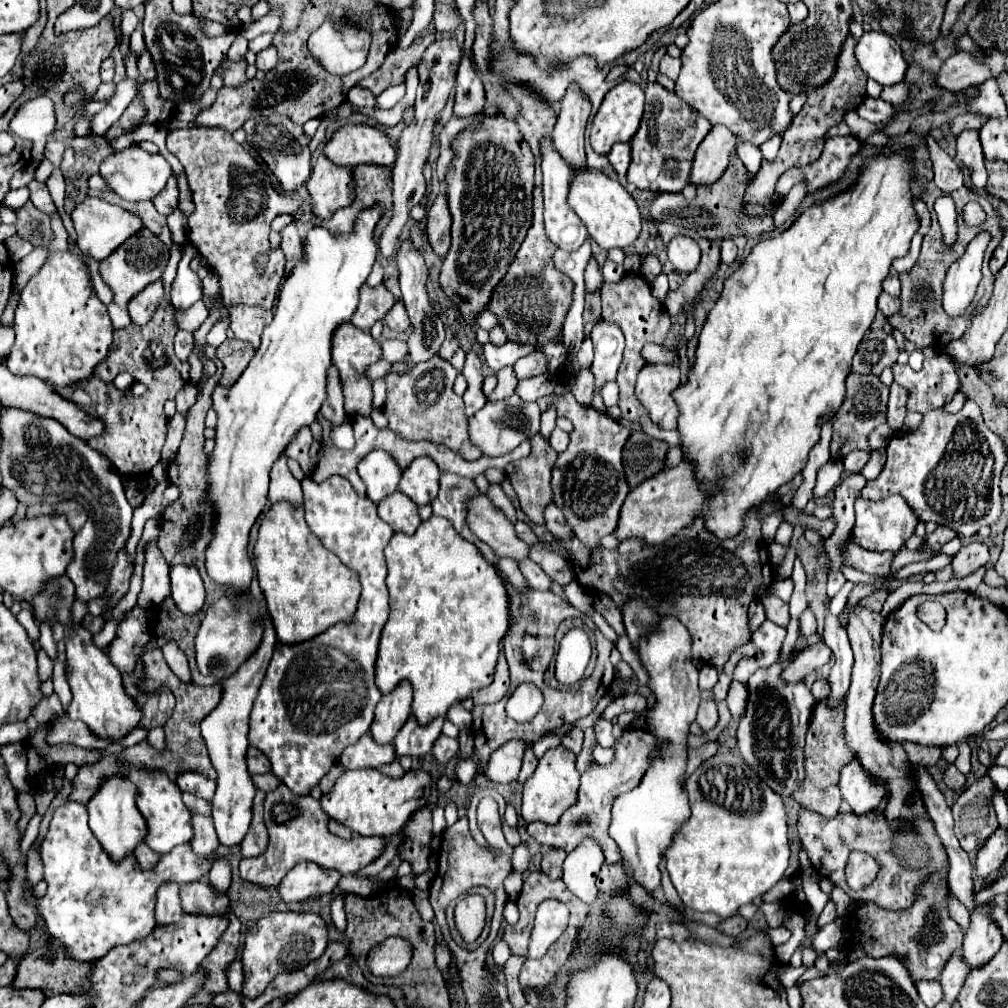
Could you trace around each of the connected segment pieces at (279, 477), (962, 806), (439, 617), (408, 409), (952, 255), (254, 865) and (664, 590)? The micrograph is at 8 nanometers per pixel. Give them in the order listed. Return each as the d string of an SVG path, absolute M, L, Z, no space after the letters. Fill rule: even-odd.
M286 455L280 459L280 463L276 463L276 467L272 467L268 499L272 505L286 501L292 505L292 509L298 509L302 505L302 483L288 471Z
M982 775L966 791L962 791L950 807L956 821L954 831L964 851L976 851L998 829L992 801L998 791L996 783L988 775Z
M432 515L422 521L414 535L394 533L384 549L390 591L390 617L384 625L378 659L376 681L380 691L392 691L402 679L408 679L414 687L412 715L426 725L434 717L444 717L454 701L466 699L474 689L482 689L492 683L498 641L508 631L510 623L510 595L500 577L496 565L492 565L476 545L462 539L452 523L444 517Z
M438 355L414 367L408 375L388 375L386 377L386 403L382 407L384 417L388 419L388 429L404 437L406 441L426 439L440 443L456 451L466 461L480 457L480 451L472 447L468 439L468 417L464 415L464 401L452 391L452 383L458 371Z
M930 183L930 185L924 189L924 193L922 193L922 201L928 205L928 209L930 209L931 213L932 221L930 231L928 231L928 235L926 235L924 241L922 241L922 251L920 251L920 257L918 257L916 265L914 265L908 273L900 273L900 283L902 283L900 301L902 301L902 309L900 309L898 315L888 317L888 323L890 323L894 329L898 329L908 341L916 343L920 349L930 347L930 345L936 345L936 347L948 345L952 339L960 339L960 335L968 329L968 323L970 323L968 317L956 317L956 319L952 319L952 317L948 317L946 311L942 309L942 299L940 299L940 297L942 297L942 277L946 275L948 267L950 267L956 259L960 259L960 257L964 255L964 251L966 251L970 239L972 239L978 231L988 231L988 233L992 235L992 239L994 239L994 247L998 247L998 243L1000 243L1000 239L1002 239L1002 233L1004 233L1004 229L1002 229L1002 225L1000 225L1002 217L996 213L996 209L994 209L988 201L980 201L982 197L980 197L976 191L962 187L962 189L950 193L950 195L954 197L956 209L958 209L958 229L960 229L960 231L958 231L958 241L956 241L956 245L954 245L952 249L944 249L944 245L942 245L942 233L940 233L940 227L938 227L937 215L934 213L934 201L936 201L940 195L944 195L944 191L940 191L934 183ZM968 201L980 201L982 209L986 211L986 221L984 221L982 225L978 225L978 227L968 227L966 221L964 221L964 217L962 217L962 209L964 209L964 205L966 205Z
M280 785L276 791L266 793L264 801L264 821L270 835L268 849L254 859L242 859L240 861L240 877L244 881L252 881L266 887L276 887L284 879L284 875L302 861L314 861L328 869L338 869L342 875L354 875L372 861L376 861L384 849L386 839L382 837L364 837L364 835L352 835L352 839L342 839L338 835L332 835L326 825L324 811L320 807L320 801L312 799L310 795L294 795L288 791L288 787Z
M754 513L744 517L742 531L732 539L718 539L704 527L704 519L696 517L694 523L678 531L666 543L652 545L652 565L650 545L642 539L626 539L620 543L618 551L610 555L606 549L592 549L580 541L562 545L576 553L572 567L584 589L608 593L618 607L622 607L628 595L640 595L658 615L678 617L694 637L692 655L714 667L722 667L734 647L750 639L748 605L756 599L758 589L772 581L760 519Z

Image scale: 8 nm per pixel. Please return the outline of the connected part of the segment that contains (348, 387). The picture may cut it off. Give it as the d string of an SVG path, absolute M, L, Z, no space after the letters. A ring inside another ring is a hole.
M342 323L332 335L332 363L340 369L344 383L344 401L348 415L370 415L372 413L372 389L370 381L364 377L364 369L380 359L380 343L372 339L366 331L360 331L352 323Z

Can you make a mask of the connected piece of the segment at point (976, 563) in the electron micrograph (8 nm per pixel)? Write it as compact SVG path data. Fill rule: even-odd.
M972 541L968 545L964 545L958 555L952 561L954 567L954 575L956 577L964 577L970 575L972 571L976 571L978 567L986 565L990 559L990 547L984 545L982 541Z

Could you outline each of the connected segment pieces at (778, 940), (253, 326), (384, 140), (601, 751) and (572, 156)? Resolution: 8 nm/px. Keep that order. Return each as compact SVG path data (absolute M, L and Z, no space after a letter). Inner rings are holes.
M782 925L776 927L776 929L770 929L770 927L768 927L764 933L766 933L776 945L782 945L782 943L786 943L786 941L790 939L790 931L788 931L786 927L782 927Z
M230 307L230 329L236 339L248 341L254 349L261 344L264 327L272 323L272 311L262 307Z
M348 123L340 125L338 131L332 135L324 153L336 165L362 165L362 163L376 163L392 167L396 161L394 147L388 135L376 127L364 123Z
M598 743L593 747L592 754L594 759L602 764L608 764L614 757L614 751L611 748L603 748Z
M570 83L564 99L560 101L560 113L552 131L558 153L572 169L586 165L584 155L584 127L590 115L590 99L578 83Z

